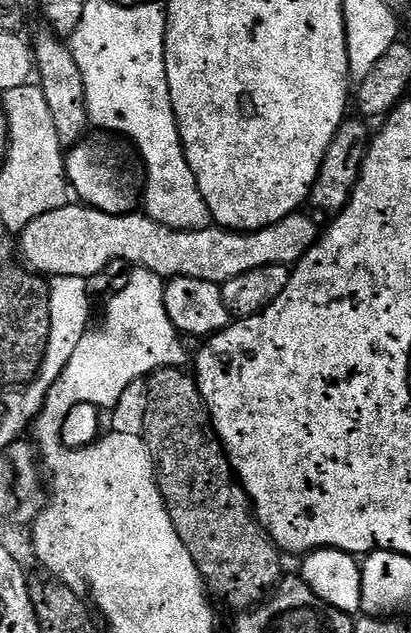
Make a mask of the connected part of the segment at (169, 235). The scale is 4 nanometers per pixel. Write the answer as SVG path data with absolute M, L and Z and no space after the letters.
M67 202L63 208L40 214L40 218L28 222L20 233L20 256L33 271L46 278L91 278L97 272L98 275L105 273L108 262L123 260L163 278L200 278L221 286L260 266L293 266L304 259L306 251L318 241L320 228L314 225L312 217L302 215L301 211L293 212L288 218L258 232L231 232L217 226L181 232L156 223L145 214L117 216L88 208L81 202Z

